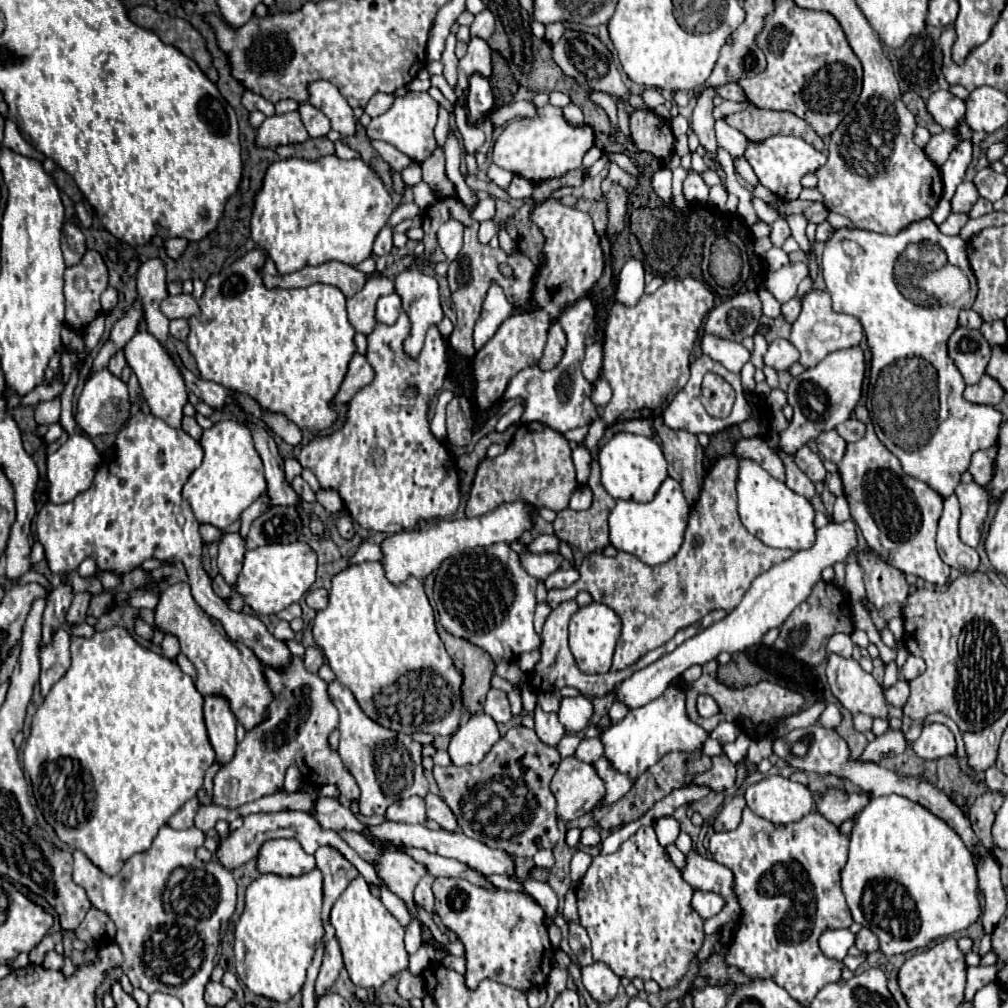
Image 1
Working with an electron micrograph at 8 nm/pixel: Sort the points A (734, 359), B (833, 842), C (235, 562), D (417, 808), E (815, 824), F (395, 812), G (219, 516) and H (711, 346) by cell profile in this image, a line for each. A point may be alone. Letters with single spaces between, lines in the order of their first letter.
A H
B E
C
D F
G

